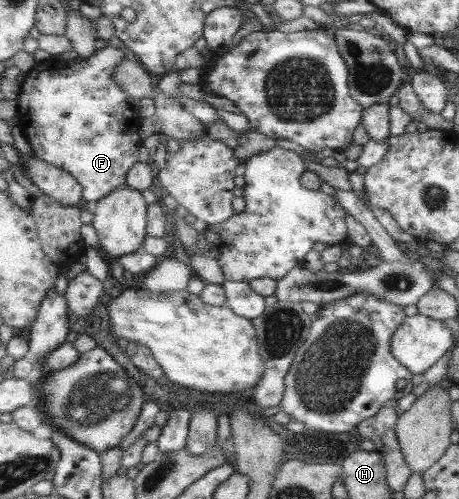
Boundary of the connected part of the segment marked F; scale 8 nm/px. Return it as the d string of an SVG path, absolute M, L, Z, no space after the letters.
M107 43L88 59L76 57L73 60L44 60L35 64L24 74L23 92L17 99L19 103L18 124L34 154L64 171L71 173L83 188L83 201L95 204L100 199L112 195L118 187L127 184L128 172L140 162L140 147L143 137L143 119L138 107L127 92L115 80L115 69L123 62L124 51Z

